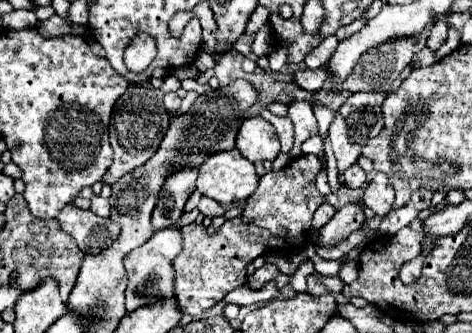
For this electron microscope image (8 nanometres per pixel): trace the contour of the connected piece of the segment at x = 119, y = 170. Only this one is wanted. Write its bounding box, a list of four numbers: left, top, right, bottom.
[94,81,170,193]

